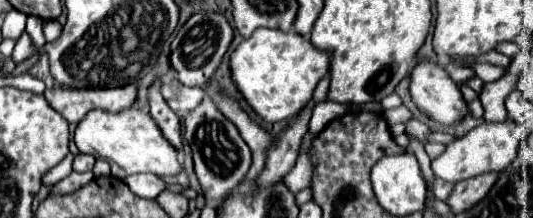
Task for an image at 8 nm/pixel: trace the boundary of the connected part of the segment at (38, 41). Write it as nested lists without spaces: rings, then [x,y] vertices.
[[[29,16],[27,18],[27,34],[31,36],[31,40],[35,40],[35,46],[43,46],[45,44],[45,36],[43,36],[43,20],[37,16]]]

